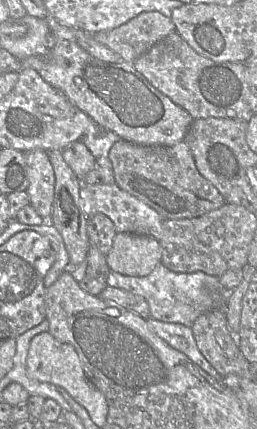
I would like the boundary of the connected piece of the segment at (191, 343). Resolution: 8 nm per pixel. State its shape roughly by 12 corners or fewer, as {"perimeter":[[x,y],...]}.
{"perimeter":[[147,318],[149,328],[213,378],[197,347],[191,327]]}

